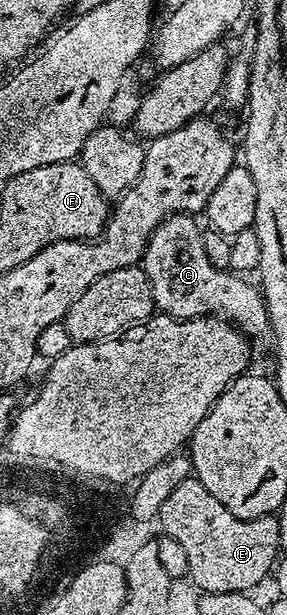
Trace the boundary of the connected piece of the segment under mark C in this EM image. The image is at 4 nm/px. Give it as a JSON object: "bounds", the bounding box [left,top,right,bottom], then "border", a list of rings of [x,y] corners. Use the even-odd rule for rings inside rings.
{"bounds":[141,214,271,339],"border":[[[171,214],[155,229],[150,243],[141,259],[143,271],[149,276],[153,288],[155,305],[162,313],[172,318],[226,318],[228,322],[239,327],[248,339],[263,338],[271,329],[271,318],[267,315],[267,302],[262,289],[254,281],[248,280],[242,273],[219,270],[205,253],[204,227],[199,227],[200,219],[193,214]]]}

